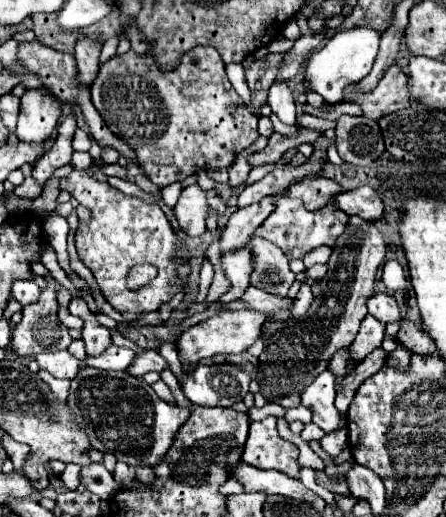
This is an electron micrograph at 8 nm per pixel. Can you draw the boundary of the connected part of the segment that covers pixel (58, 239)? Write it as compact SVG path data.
M50 214L43 222L43 230L47 236L48 243L54 248L58 263L70 276L74 286L80 290L86 286L86 282L80 279L69 264L67 236L70 230L66 219L58 215Z

